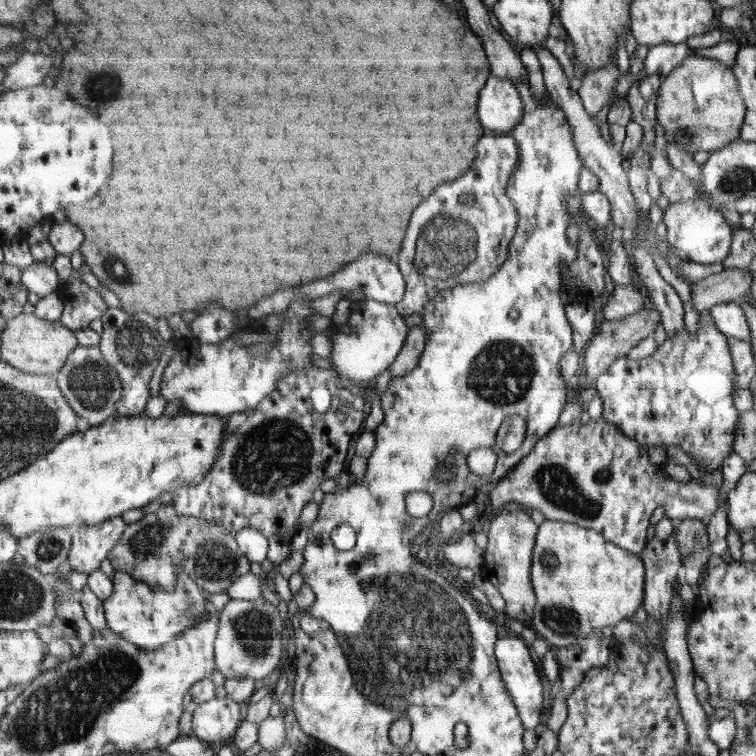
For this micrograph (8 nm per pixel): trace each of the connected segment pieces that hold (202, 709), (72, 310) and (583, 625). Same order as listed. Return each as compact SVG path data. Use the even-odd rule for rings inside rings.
M215 698L201 704L193 714L193 736L217 746L235 736L244 716L245 706L228 698Z
M81 278L62 284L59 296L64 300L61 322L75 332L89 329L91 322L107 312L107 304L99 292L91 290Z
M549 519L540 525L536 541L532 583L539 602L529 625L552 648L570 648L597 630L614 629L641 606L643 564L637 553L616 545L601 531Z

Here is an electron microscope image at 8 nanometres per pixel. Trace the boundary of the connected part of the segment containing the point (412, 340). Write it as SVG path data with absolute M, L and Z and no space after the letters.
M420 325L410 329L403 350L401 350L397 360L388 368L392 375L392 380L407 376L411 371L417 368L427 341L428 336L424 326Z

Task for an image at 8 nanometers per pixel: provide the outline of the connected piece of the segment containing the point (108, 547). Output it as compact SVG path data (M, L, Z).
M118 516L95 526L83 525L74 529L72 550L68 556L70 570L85 572L87 575L99 570L101 562L108 558L128 526Z

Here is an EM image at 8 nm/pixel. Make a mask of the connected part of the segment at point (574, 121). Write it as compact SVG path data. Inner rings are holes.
M544 46L538 50L538 57L542 64L544 81L550 93L550 98L565 111L568 123L572 126L579 158L581 158L583 166L589 167L589 170L599 178L599 182L601 182L599 192L605 194L611 200L612 223L622 229L625 234L625 241L629 243L638 236L639 214L637 214L637 197L633 196L630 178L625 172L625 168L621 166L624 158L601 136L601 128L597 126L592 115L587 112L579 89L574 87L573 82L567 78L561 62Z

